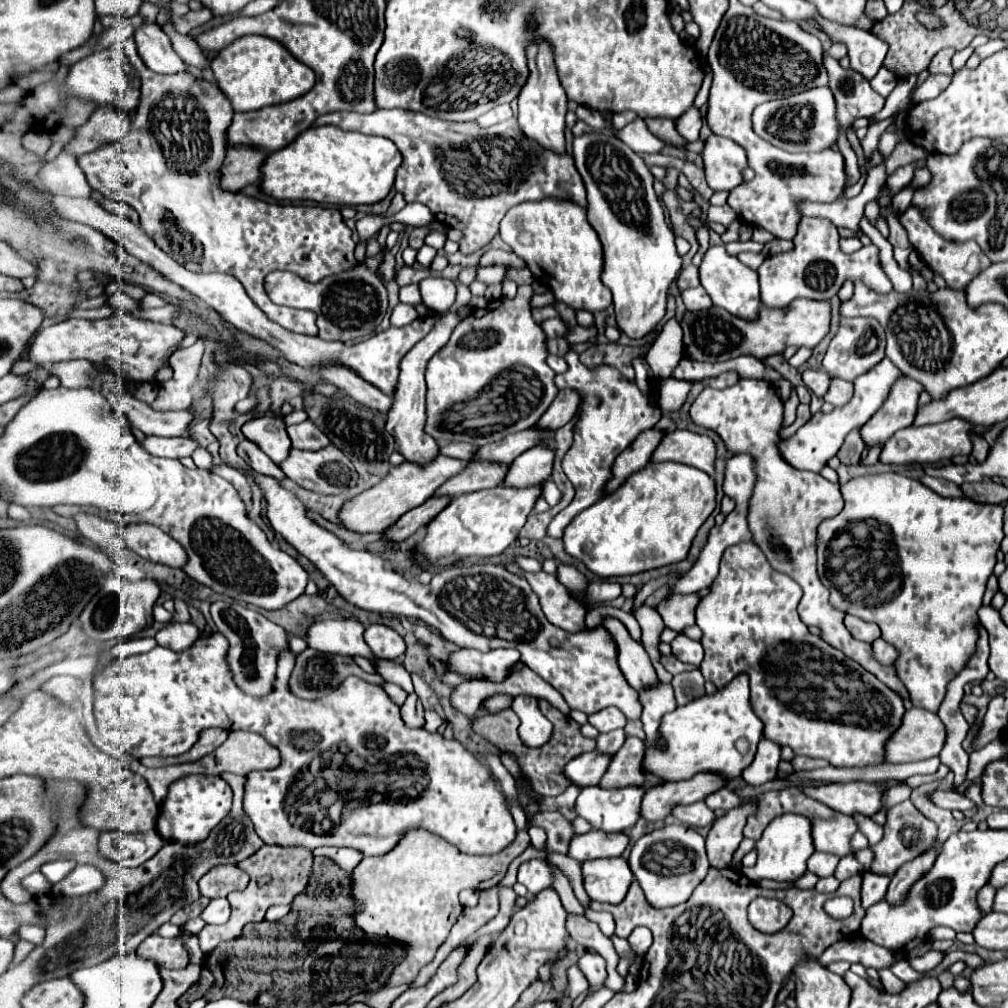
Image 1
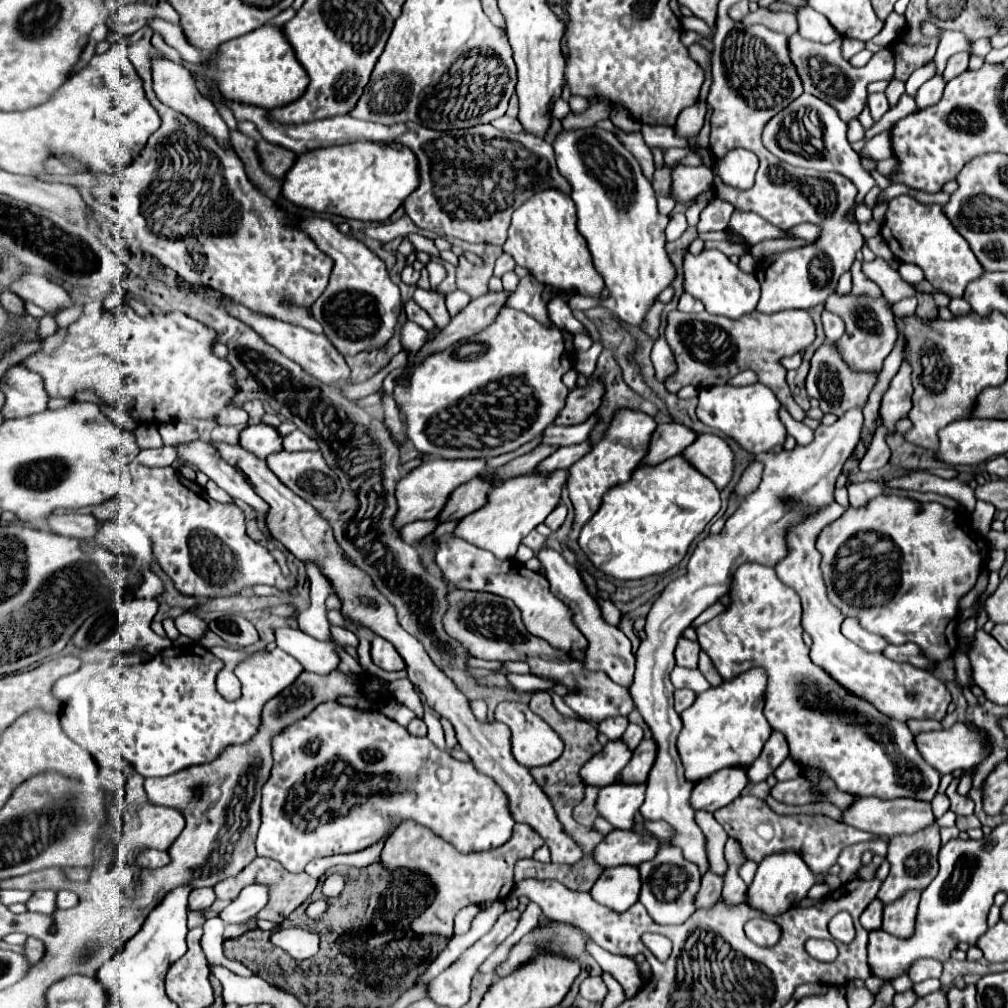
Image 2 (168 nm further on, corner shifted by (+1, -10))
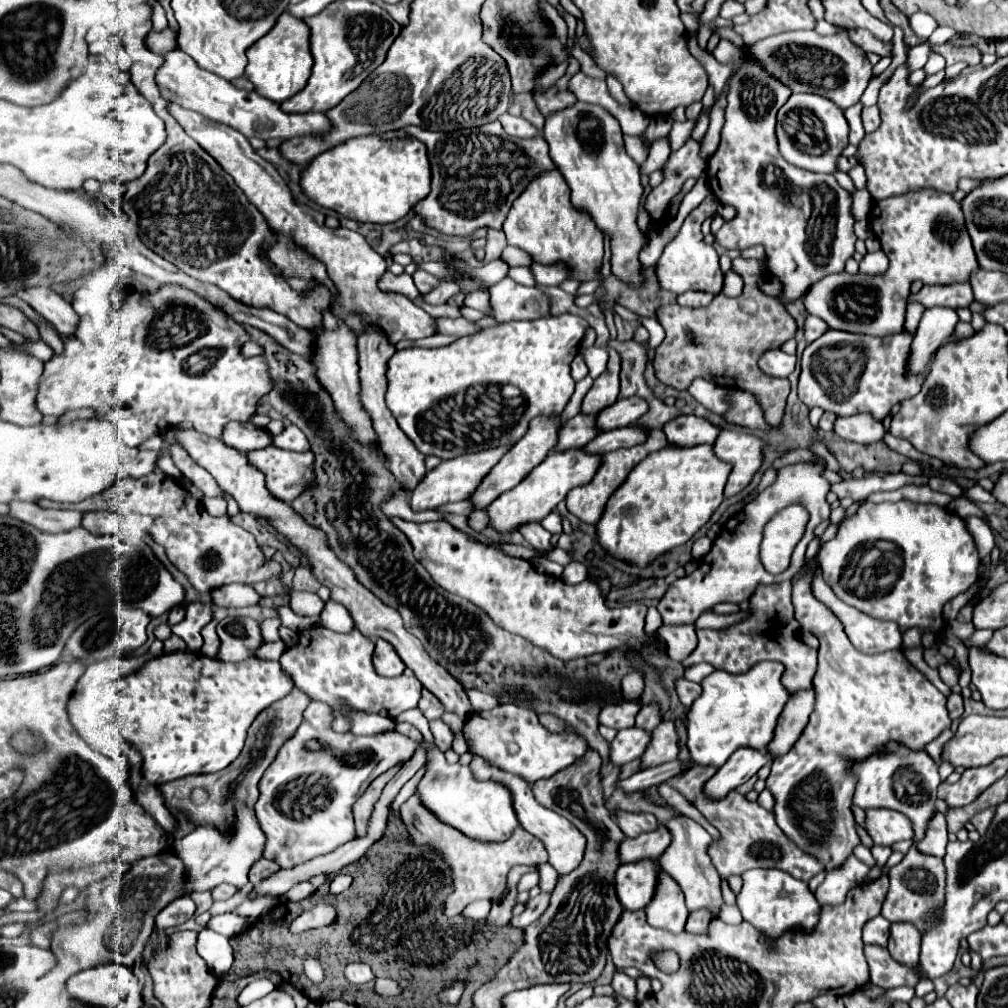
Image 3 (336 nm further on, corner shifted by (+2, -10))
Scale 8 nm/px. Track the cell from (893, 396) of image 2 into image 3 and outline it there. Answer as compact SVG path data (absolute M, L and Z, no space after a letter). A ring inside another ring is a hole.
M934 306L924 312L910 350L908 368L912 372L922 372L928 366L932 352L936 352L938 346L946 342L946 338L954 332L958 320L960 318L956 310L946 306Z

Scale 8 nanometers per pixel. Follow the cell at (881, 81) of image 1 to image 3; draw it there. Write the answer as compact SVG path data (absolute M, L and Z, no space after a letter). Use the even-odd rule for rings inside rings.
M866 106L866 108L862 110L862 122L864 122L866 134L874 132L874 130L880 126L880 112L878 112L878 106Z

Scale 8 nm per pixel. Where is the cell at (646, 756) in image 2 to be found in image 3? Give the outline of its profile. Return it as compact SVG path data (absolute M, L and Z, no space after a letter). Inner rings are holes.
M664 720L654 732L652 732L652 742L646 748L642 762L644 768L646 766L658 766L670 760L676 760L680 752L678 746L678 734L676 734L676 726L672 720Z

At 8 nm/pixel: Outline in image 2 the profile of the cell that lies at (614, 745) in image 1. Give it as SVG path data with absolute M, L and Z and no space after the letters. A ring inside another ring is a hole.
M629 724L629 728L627 728L625 734L621 736L621 740L625 740L625 744L627 744L631 750L637 748L637 744L641 742L641 738L643 738L643 730L641 730L637 724Z

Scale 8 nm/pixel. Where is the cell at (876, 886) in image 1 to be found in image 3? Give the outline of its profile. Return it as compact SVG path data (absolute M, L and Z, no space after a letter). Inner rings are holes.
M882 916L868 920L864 926L864 944L874 944L874 946L888 946L888 936L890 936L890 922L884 920Z

